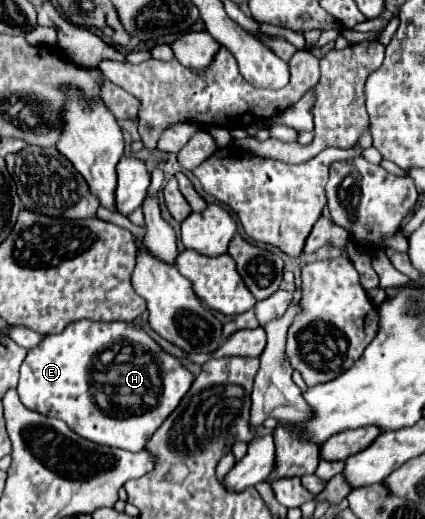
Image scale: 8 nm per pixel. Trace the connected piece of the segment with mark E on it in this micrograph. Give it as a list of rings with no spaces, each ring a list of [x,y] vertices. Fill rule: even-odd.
[[[77,320],[77,322],[71,322],[61,334],[45,336],[35,348],[31,348],[27,352],[27,358],[21,364],[21,376],[19,376],[17,392],[19,392],[21,402],[27,408],[31,408],[31,410],[35,410],[43,416],[53,416],[53,418],[67,422],[67,426],[71,426],[71,430],[75,430],[79,436],[83,436],[91,442],[103,444],[103,446],[113,446],[113,448],[123,448],[123,450],[129,450],[129,452],[139,452],[139,450],[143,450],[147,440],[155,434],[155,430],[165,422],[165,418],[179,406],[181,398],[191,388],[191,382],[193,382],[193,374],[181,364],[181,360],[167,354],[157,342],[153,342],[153,338],[147,336],[147,332],[141,326],[135,326],[133,322]],[[135,344],[143,346],[143,350],[151,352],[151,354],[143,354],[143,350],[135,350]],[[109,348],[115,350],[115,354],[131,354],[131,358],[147,358],[147,362],[151,362],[151,366],[159,366],[159,370],[155,370],[155,378],[161,376],[161,380],[163,380],[163,382],[159,382],[159,386],[163,386],[161,394],[159,394],[159,390],[155,390],[155,402],[159,402],[159,406],[155,406],[155,408],[151,408],[143,414],[131,414],[131,418],[111,418],[111,414],[105,414],[99,408],[99,402],[95,402],[95,378],[99,378],[99,370],[95,370],[95,366],[99,366],[97,362],[101,358],[101,352],[105,352]]]

